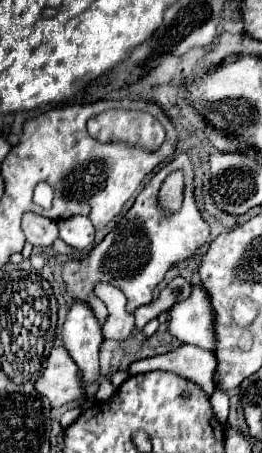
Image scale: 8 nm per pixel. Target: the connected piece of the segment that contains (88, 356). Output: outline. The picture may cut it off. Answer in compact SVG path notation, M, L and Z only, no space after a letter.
M73 302L63 326L63 344L87 384L99 380L99 346L103 342L101 328L103 326L95 320L87 302Z

